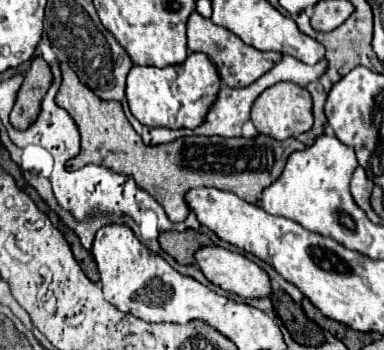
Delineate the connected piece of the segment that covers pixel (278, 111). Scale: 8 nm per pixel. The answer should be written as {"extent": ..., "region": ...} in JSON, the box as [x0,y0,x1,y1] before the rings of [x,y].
{"extent":[251,83,313,139],"region":[[[275,83],[267,87],[253,103],[251,107],[251,121],[255,129],[263,135],[269,135],[273,139],[289,139],[297,137],[303,131],[309,131],[313,125],[311,115],[311,97],[305,87],[295,83]]]}

